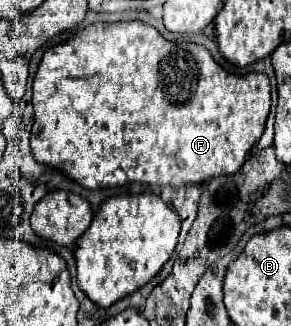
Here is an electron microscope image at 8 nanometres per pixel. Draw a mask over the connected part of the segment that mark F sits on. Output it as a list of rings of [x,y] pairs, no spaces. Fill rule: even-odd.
[[[141,21],[93,23],[93,25],[87,25],[83,31],[79,31],[67,43],[61,43],[45,51],[33,81],[33,107],[35,107],[35,123],[31,129],[31,153],[37,163],[63,171],[63,175],[67,175],[69,179],[73,179],[85,189],[105,189],[105,187],[125,185],[125,183],[143,183],[143,185],[155,185],[155,187],[169,185],[177,189],[181,185],[205,183],[213,177],[233,175],[235,171],[239,171],[239,167],[247,159],[247,153],[261,139],[265,131],[265,121],[271,109],[271,87],[269,87],[267,75],[263,73],[247,73],[243,77],[231,75],[215,63],[215,59],[205,47],[187,43],[187,41],[167,41],[161,37],[161,33],[155,27],[147,23],[141,23]]]

